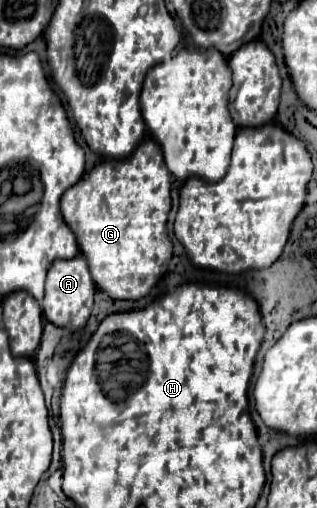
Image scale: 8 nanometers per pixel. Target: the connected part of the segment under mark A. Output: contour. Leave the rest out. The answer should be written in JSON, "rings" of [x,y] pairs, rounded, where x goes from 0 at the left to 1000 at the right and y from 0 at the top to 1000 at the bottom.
{"rings":[[[259,500],[221,512],[170,512],[145,539],[145,579],[132,587],[132,610],[145,630],[177,642],[259,646],[278,634],[278,622],[290,614],[297,575],[303,575],[303,563],[278,535],[278,516]]]}

